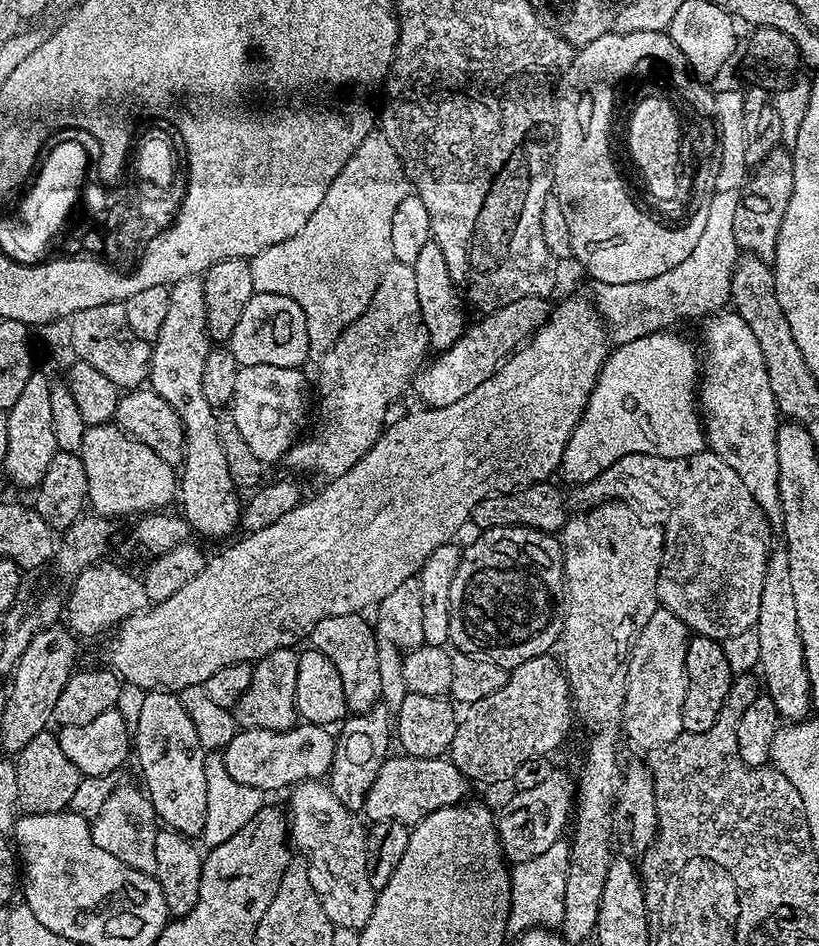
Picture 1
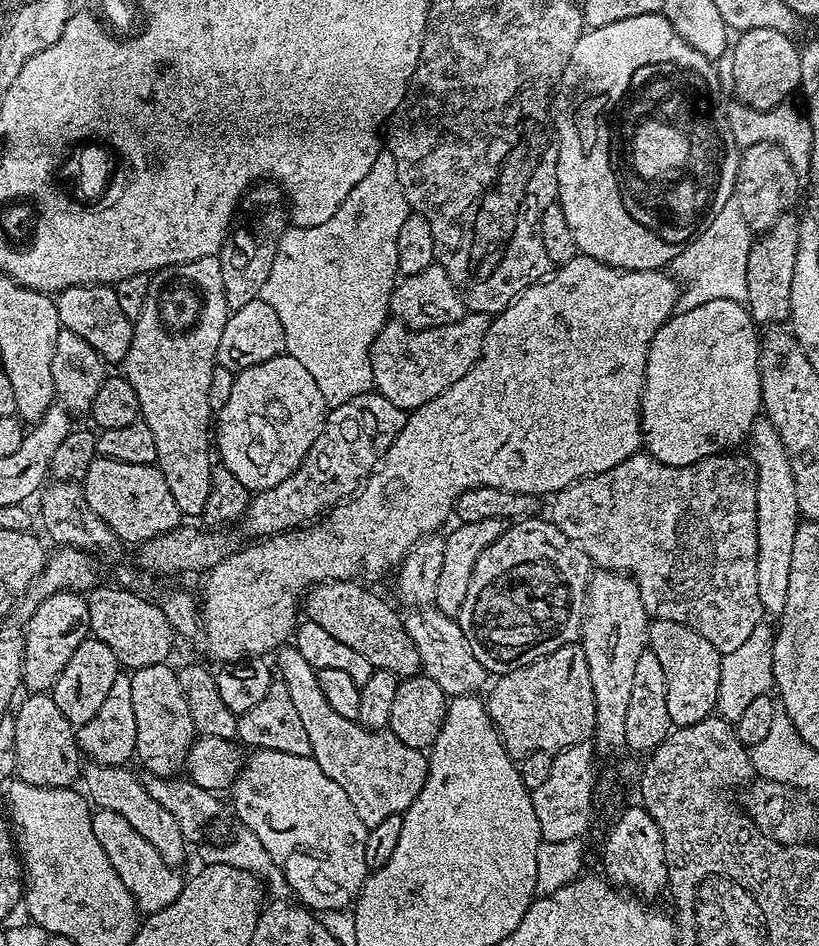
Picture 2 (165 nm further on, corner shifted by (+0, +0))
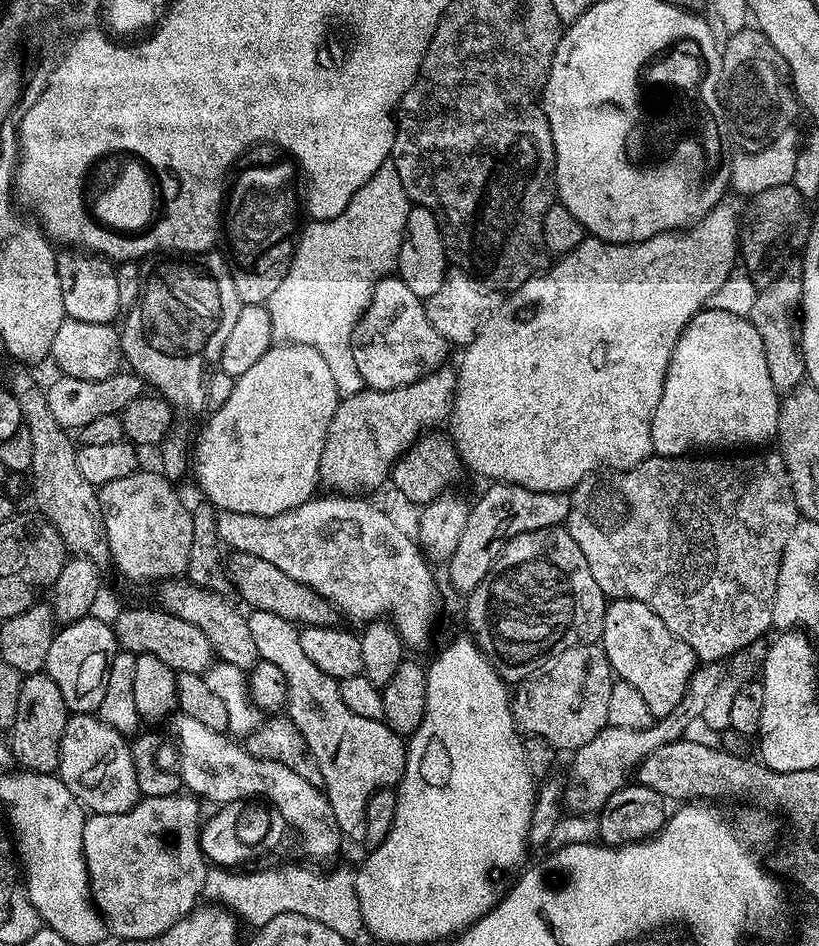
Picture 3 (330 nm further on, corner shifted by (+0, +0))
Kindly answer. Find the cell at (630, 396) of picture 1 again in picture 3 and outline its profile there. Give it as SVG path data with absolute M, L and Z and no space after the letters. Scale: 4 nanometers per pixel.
M705 306L684 327L674 346L662 398L658 398L652 419L652 451L658 456L683 456L697 450L748 450L751 444L767 445L764 443L776 434L781 399L774 382L770 382L766 350L762 350L762 338L751 319Z

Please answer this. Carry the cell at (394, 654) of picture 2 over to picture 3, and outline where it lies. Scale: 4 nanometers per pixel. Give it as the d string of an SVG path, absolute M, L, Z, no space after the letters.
M233 551L232 557L227 557L226 571L228 580L232 583L235 595L241 596L249 605L249 609L257 612L273 612L278 618L286 618L297 626L317 624L318 626L335 625L338 613L332 603L322 598L310 586L302 586L302 582L294 582L290 574L282 574L278 566L266 562L266 558L258 558L254 554Z

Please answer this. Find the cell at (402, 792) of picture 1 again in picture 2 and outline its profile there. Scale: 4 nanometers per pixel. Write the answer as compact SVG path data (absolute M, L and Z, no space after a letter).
M284 646L275 653L274 668L279 679L284 681L286 690L290 690L290 698L294 701L294 707L298 710L298 718L302 718L302 727L306 730L306 735L310 737L310 750L312 759L322 766L322 774L326 778L334 778L342 790L346 790L346 798L350 798L350 806L354 806L358 818L367 828L378 826L382 818L390 818L390 814L402 814L418 798L422 786L428 777L428 758L419 748L406 746L406 742L399 740L390 730L373 730L364 728L362 725L350 718L342 718L330 707L330 702L322 695L322 690L318 686L316 677L317 669L311 668L298 654L295 646Z

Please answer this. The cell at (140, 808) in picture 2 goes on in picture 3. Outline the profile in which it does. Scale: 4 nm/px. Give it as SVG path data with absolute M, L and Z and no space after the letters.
M96 714L69 715L62 734L58 775L70 794L92 814L120 814L142 798L125 733L106 726Z

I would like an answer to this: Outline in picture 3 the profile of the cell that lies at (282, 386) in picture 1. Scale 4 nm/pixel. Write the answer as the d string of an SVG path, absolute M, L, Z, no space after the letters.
M287 342L273 343L272 348L266 350L266 354L262 354L262 358L258 358L258 362L254 362L254 366L250 366L250 370L246 370L246 374L236 377L236 385L230 398L226 398L226 402L222 402L222 406L218 406L218 410L207 417L209 420L205 422L196 444L194 440L194 476L196 472L196 480L200 483L201 490L204 491L203 499L213 508L222 512L254 514L255 516L277 516L283 512L293 512L307 500L313 499L320 478L322 446L324 439L328 437L334 410L340 404L341 399L341 394L336 389L334 382L334 374L330 374L330 366L326 366L326 358L322 358L322 354L318 354L318 350L314 350L314 346Z

